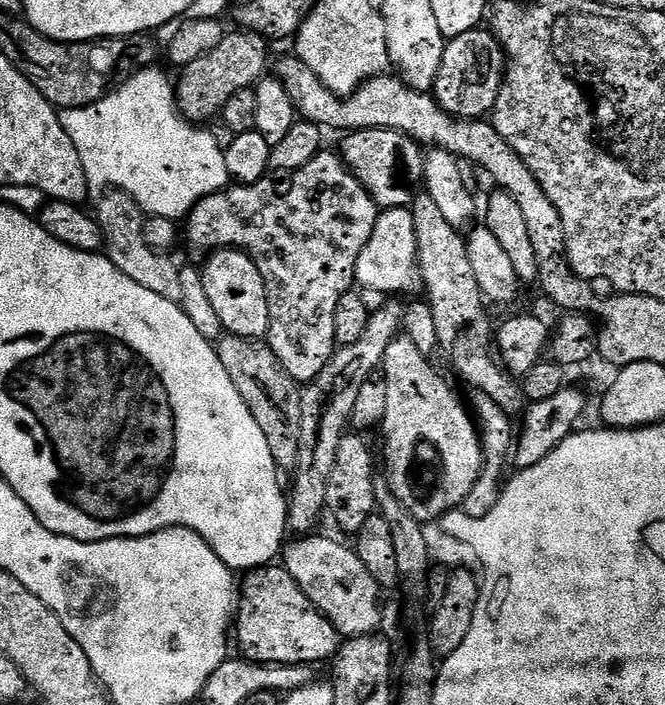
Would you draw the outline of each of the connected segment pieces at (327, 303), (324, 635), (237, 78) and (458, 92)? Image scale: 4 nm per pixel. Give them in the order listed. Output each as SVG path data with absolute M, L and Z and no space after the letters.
M328 150L320 151L314 158L310 158L310 162L306 162L306 166L302 166L302 170L291 173L289 180L292 181L289 182L288 189L285 192L279 192L274 185L268 184L267 179L260 180L257 184L229 186L223 192L215 192L197 202L189 210L182 224L182 236L183 239L184 236L188 239L190 251L211 254L221 250L235 250L246 253L256 263L258 274L262 274L262 282L266 286L266 298L270 306L270 326L268 327L266 345L280 364L281 371L300 386L307 386L312 383L312 380L317 379L337 351L336 339L334 338L334 310L338 310L338 302L342 302L345 294L353 291L356 284L358 254L362 254L362 246L366 246L366 242L370 242L370 234L374 234L374 226L378 215L378 209L372 200L372 195L360 185L358 178L354 178L354 174L344 165L343 159L335 151L332 152L328 152Z
M252 570L238 588L238 603L234 609L234 644L240 647L239 655L243 659L251 660L253 664L271 664L273 666L287 666L299 664L301 666L317 666L325 660L331 661L335 657L342 637L334 626L324 619L322 613L314 607L287 571L268 572L272 570Z
M229 31L224 40L218 42L218 47L206 54L206 58L190 62L190 66L186 66L179 73L180 84L178 80L174 88L176 107L185 120L196 126L207 125L207 120L215 121L226 102L230 102L230 98L234 98L238 90L253 87L265 75L269 41L257 32L235 31Z
M484 28L470 30L445 45L432 96L440 109L455 119L481 119L491 113L497 101L506 57L499 40Z

